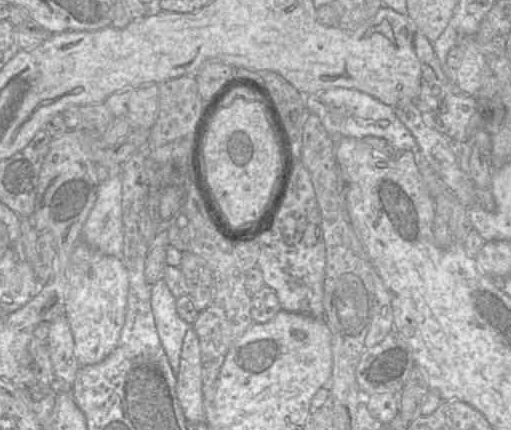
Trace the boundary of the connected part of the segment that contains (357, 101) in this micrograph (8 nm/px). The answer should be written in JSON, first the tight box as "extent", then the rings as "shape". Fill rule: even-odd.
{"extent":[305,88,418,152],"shape":[[[329,88],[306,96],[305,106],[310,113],[319,117],[328,134],[335,138],[377,137],[388,141],[399,152],[418,152],[415,138],[399,120],[394,108],[366,93],[355,89]]]}

